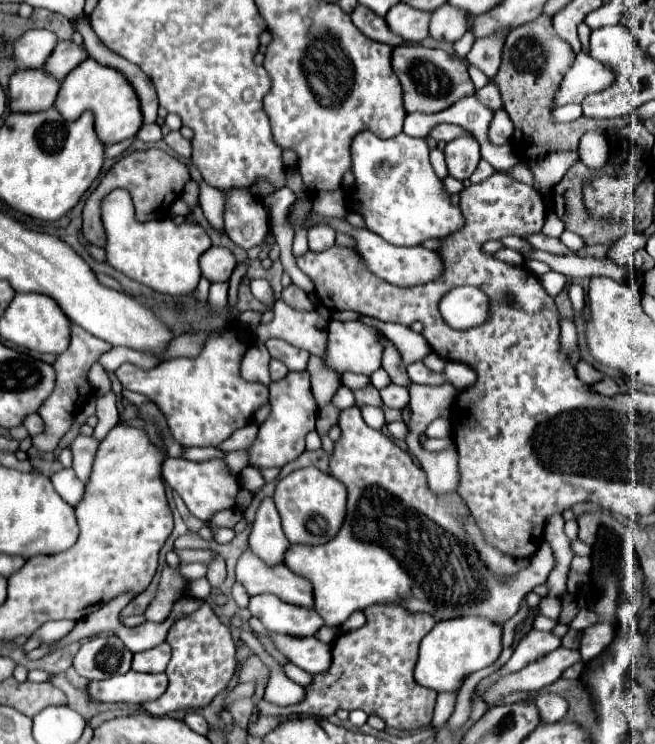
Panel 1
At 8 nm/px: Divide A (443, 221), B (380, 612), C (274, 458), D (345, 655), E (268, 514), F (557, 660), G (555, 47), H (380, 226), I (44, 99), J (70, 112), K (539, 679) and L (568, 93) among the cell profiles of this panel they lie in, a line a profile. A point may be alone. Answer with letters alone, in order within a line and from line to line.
A H
B D
C
E
F K
G
I
J
L

